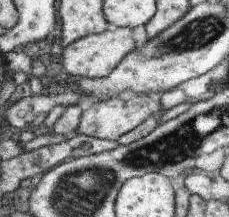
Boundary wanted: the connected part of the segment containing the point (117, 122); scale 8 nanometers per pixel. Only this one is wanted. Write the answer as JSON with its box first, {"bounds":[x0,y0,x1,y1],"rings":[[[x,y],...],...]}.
{"bounds":[76,94,162,141],"rings":[[[133,94],[91,101],[82,108],[82,116],[80,116],[80,124],[78,124],[76,135],[84,134],[84,136],[90,136],[90,138],[117,141],[122,134],[126,134],[136,126],[140,126],[146,118],[162,109],[161,102],[153,100],[147,94]]]}

